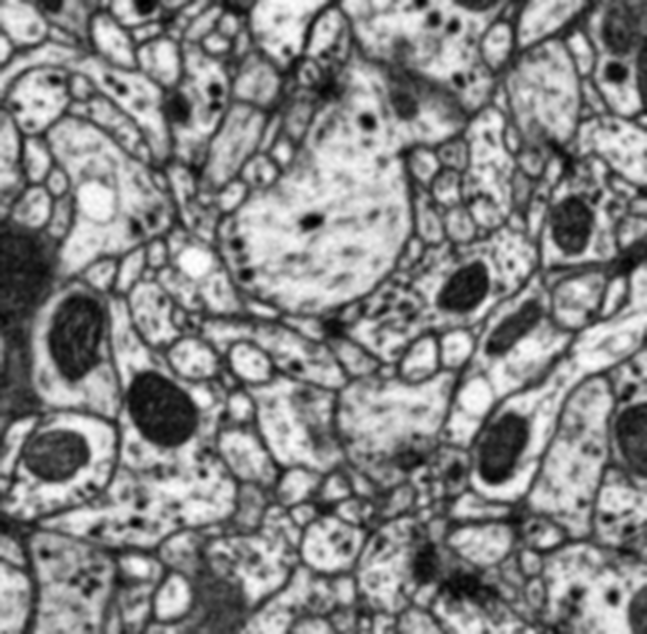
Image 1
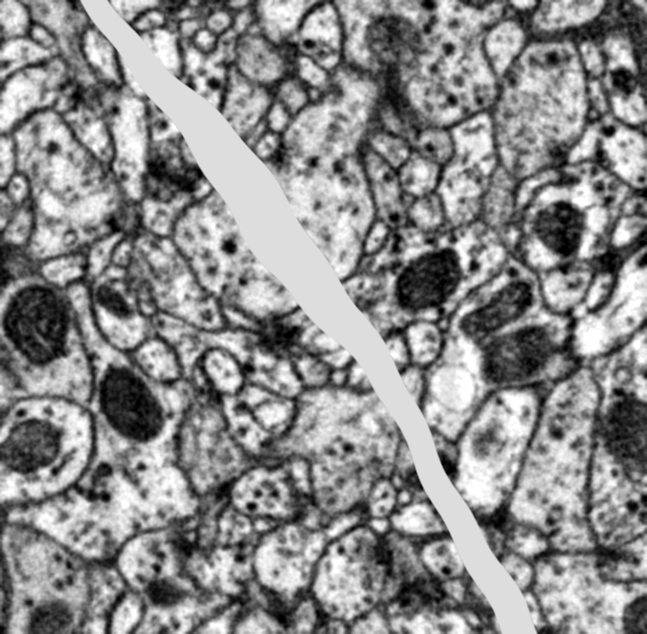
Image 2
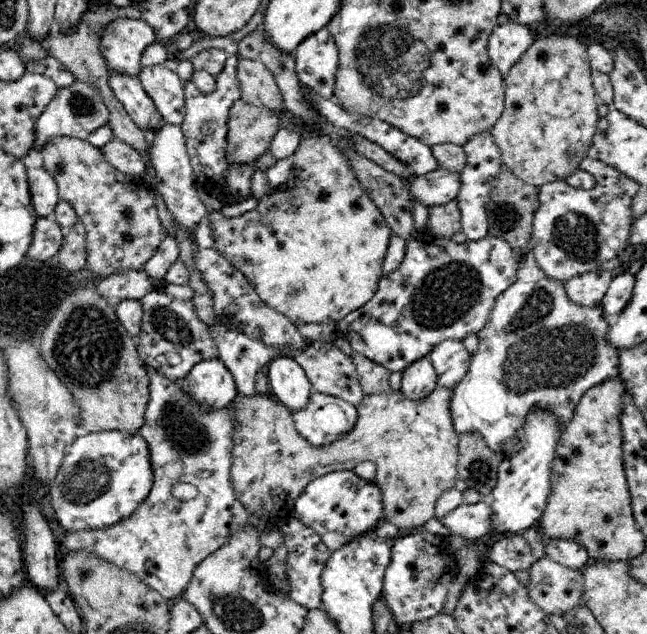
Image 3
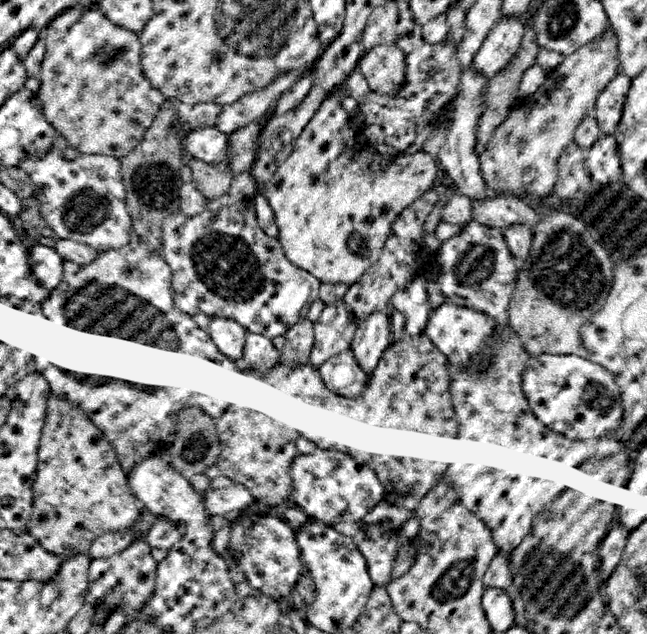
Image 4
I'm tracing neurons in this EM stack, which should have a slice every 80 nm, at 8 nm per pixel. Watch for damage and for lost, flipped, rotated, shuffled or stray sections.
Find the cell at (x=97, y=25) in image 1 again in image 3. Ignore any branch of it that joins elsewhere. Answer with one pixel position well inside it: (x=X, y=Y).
(x=128, y=90)

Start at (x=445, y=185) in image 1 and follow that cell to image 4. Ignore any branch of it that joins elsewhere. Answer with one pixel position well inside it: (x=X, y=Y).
(x=209, y=146)

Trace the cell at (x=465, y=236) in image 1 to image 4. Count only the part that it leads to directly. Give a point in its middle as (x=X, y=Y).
(x=212, y=182)

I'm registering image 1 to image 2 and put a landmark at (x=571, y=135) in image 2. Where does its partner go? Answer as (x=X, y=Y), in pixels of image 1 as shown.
(x=570, y=132)

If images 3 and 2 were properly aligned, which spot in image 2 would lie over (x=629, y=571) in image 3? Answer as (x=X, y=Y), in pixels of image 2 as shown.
(x=583, y=571)

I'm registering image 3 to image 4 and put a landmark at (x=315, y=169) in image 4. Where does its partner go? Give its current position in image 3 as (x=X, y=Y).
(x=334, y=215)

